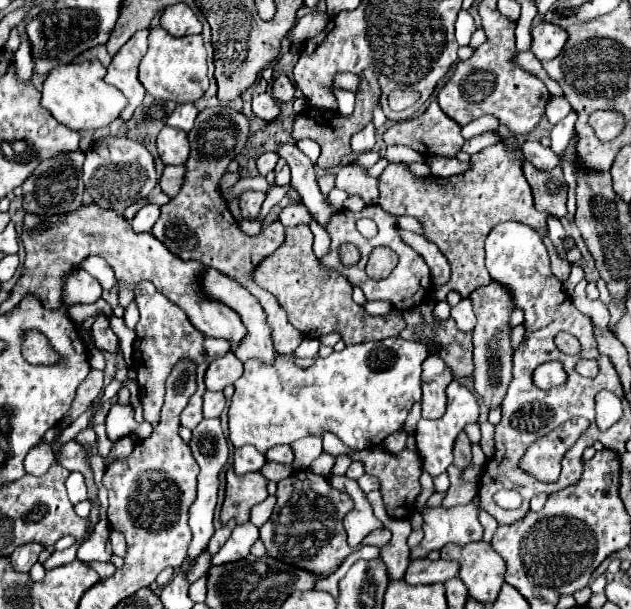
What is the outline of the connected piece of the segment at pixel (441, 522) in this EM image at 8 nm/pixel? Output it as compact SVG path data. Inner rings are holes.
M435 506L423 510L423 542L411 550L413 558L427 556L429 550L441 550L447 542L459 546L483 538L483 526L477 520L477 506Z

